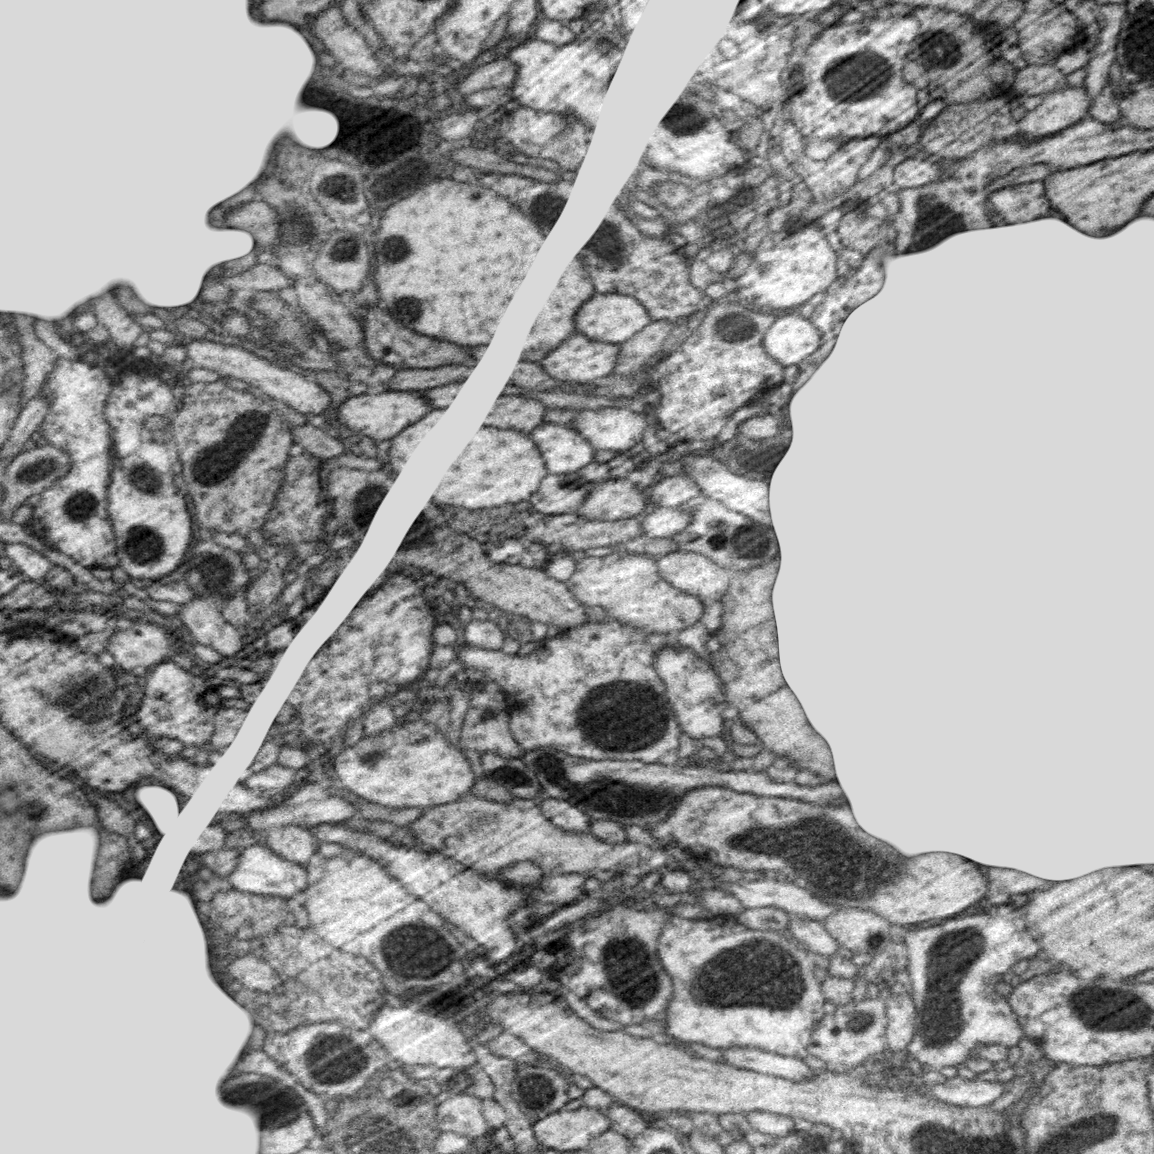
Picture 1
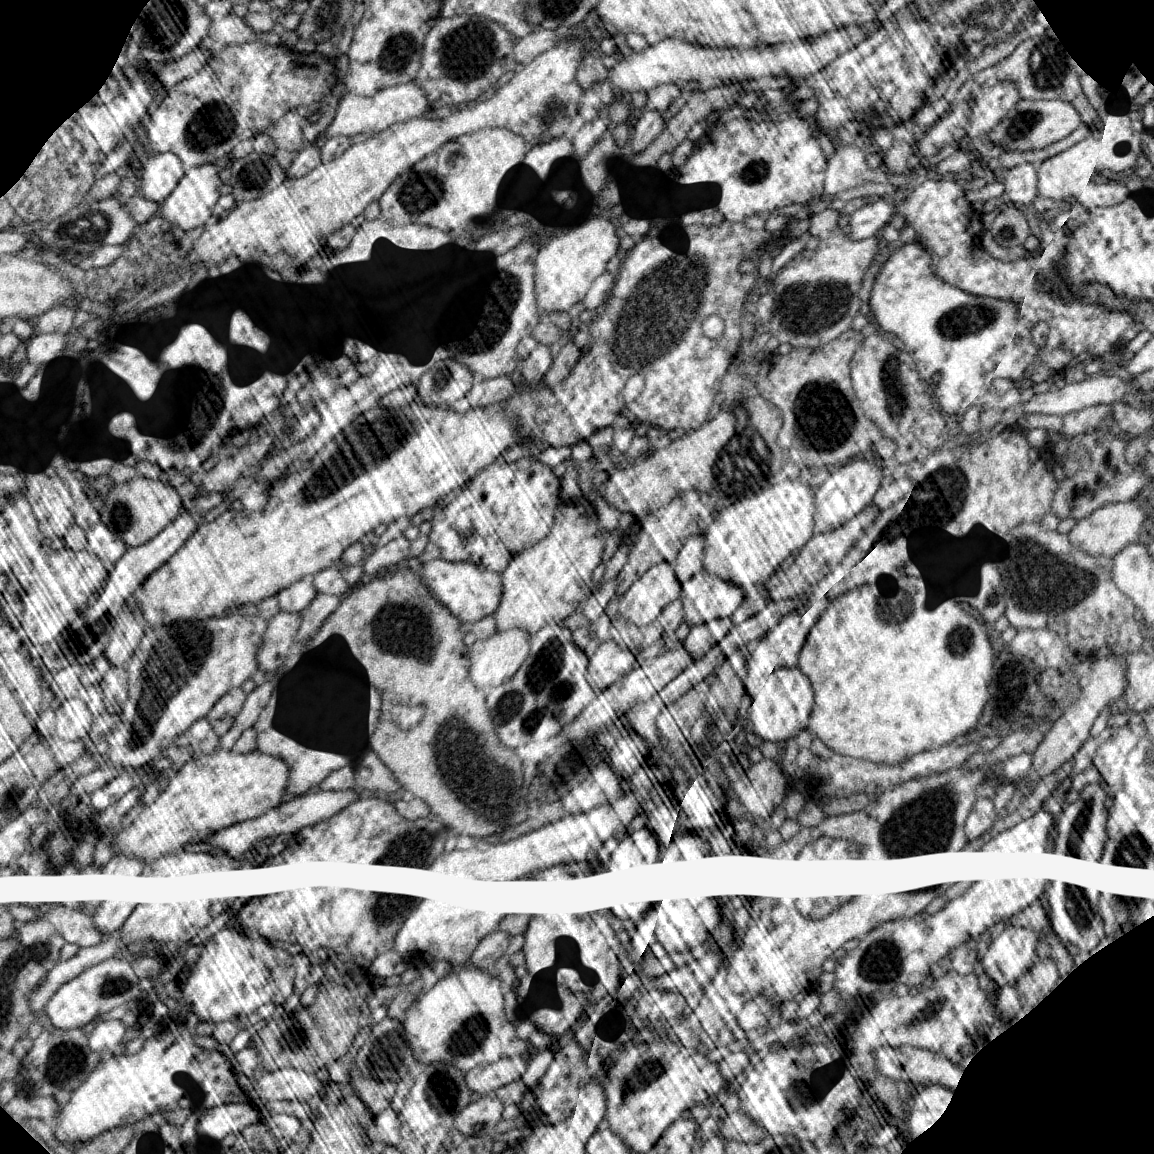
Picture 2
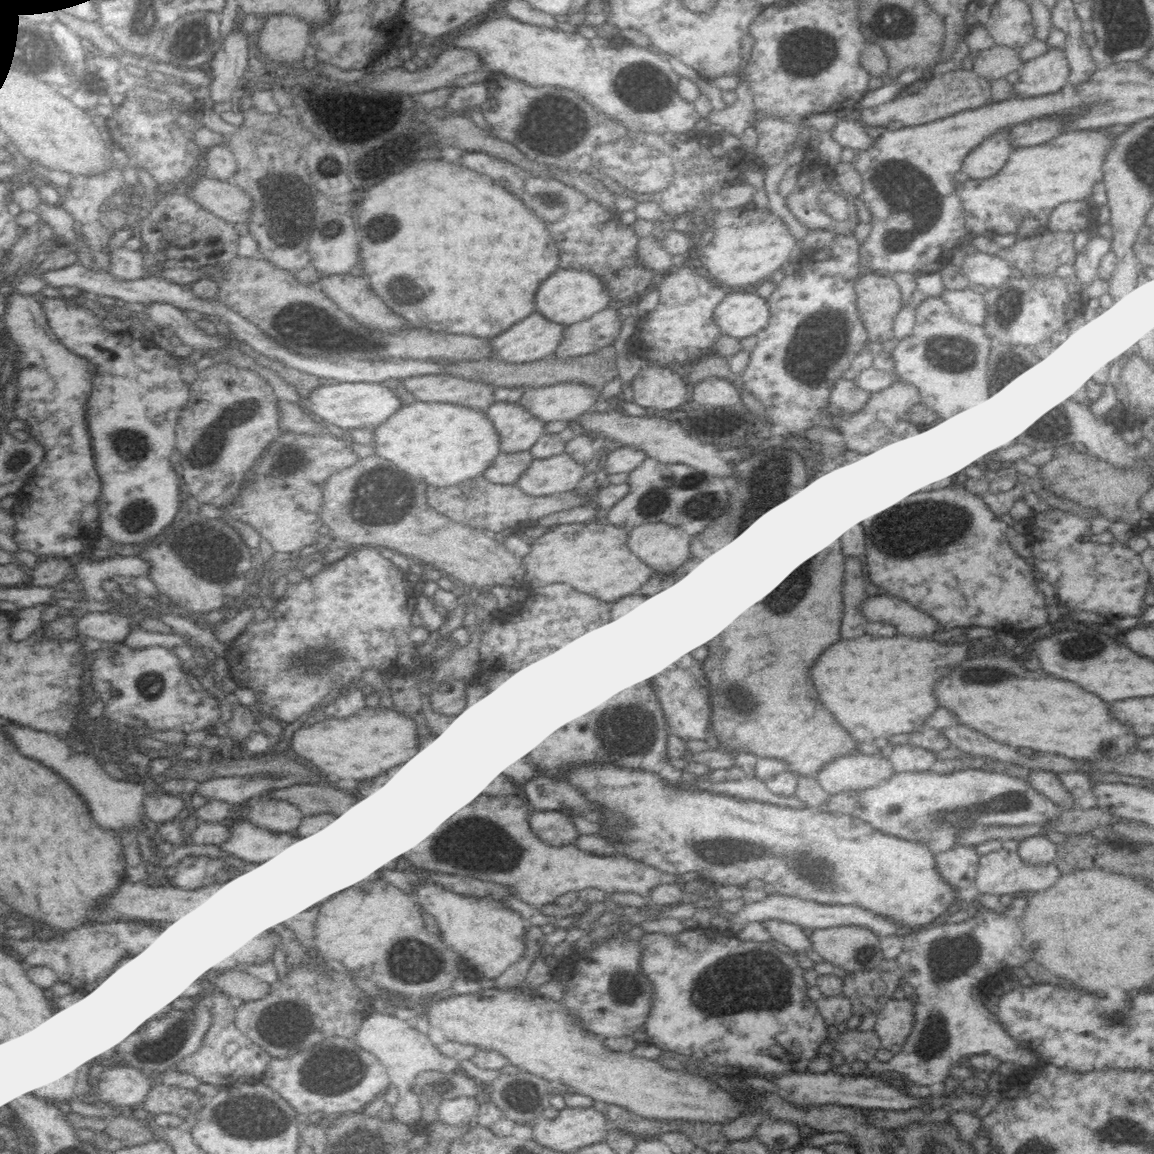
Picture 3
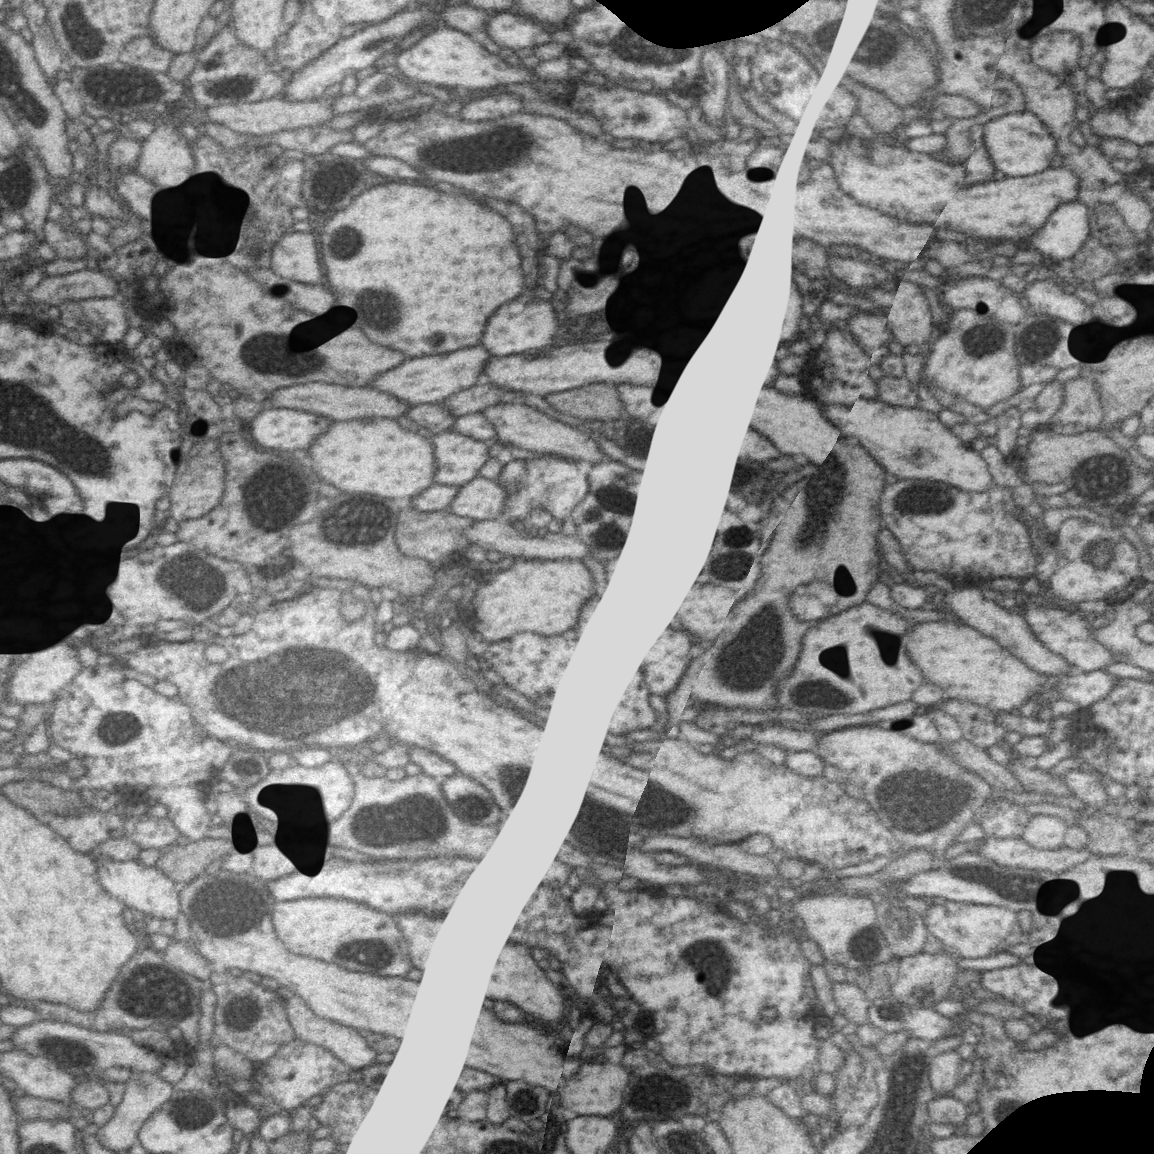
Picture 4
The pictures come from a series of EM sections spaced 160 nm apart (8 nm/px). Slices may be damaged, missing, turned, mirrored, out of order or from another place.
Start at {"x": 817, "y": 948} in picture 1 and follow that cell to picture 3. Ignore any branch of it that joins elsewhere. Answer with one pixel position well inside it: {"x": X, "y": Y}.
{"x": 798, "y": 939}

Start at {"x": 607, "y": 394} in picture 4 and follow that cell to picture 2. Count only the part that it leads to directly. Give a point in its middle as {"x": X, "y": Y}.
{"x": 673, "y": 722}

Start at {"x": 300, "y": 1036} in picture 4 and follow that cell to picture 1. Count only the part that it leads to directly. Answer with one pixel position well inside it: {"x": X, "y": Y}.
{"x": 414, "y": 1038}

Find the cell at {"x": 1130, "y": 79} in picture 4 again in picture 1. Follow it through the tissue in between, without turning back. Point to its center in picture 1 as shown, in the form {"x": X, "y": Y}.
{"x": 1057, "y": 112}

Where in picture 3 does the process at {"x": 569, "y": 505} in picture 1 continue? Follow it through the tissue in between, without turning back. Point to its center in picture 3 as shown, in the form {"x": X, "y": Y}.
{"x": 508, "y": 468}

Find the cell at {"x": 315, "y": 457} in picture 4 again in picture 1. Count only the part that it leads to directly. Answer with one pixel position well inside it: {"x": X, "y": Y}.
{"x": 476, "y": 469}

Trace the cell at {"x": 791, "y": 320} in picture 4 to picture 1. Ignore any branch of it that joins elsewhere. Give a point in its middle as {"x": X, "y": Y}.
{"x": 790, "y": 268}

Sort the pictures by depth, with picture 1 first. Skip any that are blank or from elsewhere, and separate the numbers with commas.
1, 3, 2, 4

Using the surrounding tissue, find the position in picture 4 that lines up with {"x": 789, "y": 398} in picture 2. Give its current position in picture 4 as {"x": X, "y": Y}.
{"x": 282, "y": 536}

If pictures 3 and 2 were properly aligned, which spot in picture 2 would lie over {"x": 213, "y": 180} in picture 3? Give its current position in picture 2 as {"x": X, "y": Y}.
{"x": 1106, "y": 544}

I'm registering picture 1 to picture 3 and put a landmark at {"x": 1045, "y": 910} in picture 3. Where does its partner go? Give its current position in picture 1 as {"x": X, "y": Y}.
{"x": 1053, "y": 903}

